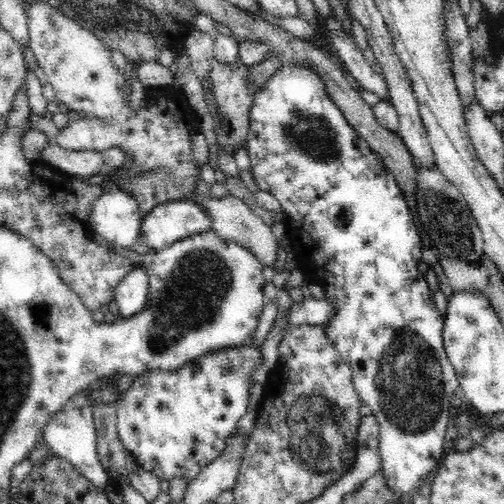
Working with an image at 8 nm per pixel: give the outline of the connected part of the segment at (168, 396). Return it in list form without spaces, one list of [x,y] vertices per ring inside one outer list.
[[[253,337],[249,339],[250,342],[246,342],[246,346],[238,346],[238,350],[211,350],[210,354],[206,353],[206,358],[192,361],[178,373],[156,370],[139,374],[128,390],[121,392],[117,400],[117,433],[126,451],[138,459],[138,467],[149,471],[160,481],[182,478],[189,484],[196,479],[199,470],[220,458],[229,437],[237,430],[238,420],[248,410],[250,388],[255,384],[252,371],[262,364],[260,347]]]

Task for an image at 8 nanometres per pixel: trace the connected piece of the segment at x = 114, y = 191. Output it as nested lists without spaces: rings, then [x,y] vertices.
[[[117,187],[104,190],[97,200],[92,202],[89,221],[89,225],[99,236],[116,246],[129,248],[139,235],[141,218],[138,203],[130,193],[124,193]]]

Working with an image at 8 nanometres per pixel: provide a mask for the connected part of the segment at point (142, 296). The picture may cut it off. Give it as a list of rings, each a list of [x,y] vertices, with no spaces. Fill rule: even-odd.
[[[146,267],[133,268],[118,283],[115,290],[116,304],[122,317],[130,318],[144,310],[149,299],[149,278]]]

